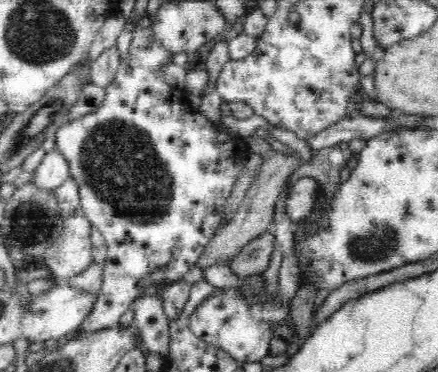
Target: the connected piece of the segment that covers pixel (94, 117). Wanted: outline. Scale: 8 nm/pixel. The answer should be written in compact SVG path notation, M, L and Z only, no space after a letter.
M140 17L140 21L136 24L134 32L132 32L132 42L130 42L130 50L128 50L128 58L120 61L114 78L110 84L104 88L104 98L101 101L100 108L89 115L83 116L81 119L71 123L64 123L55 136L57 142L57 150L60 151L69 162L72 178L80 185L80 206L84 210L86 218L96 227L107 242L108 254L107 262L104 267L103 283L99 290L99 299L93 311L86 317L86 320L80 325L77 333L74 333L66 340L77 341L82 337L94 337L102 331L116 328L118 320L128 312L130 304L137 298L140 298L146 286L156 284L159 287L174 284L176 281L182 281L184 276L190 272L190 268L197 266L198 259L202 256L202 252L207 247L210 239L216 234L216 231L222 225L222 216L224 214L224 201L230 196L233 185L238 179L238 174L245 164L246 153L235 150L234 140L230 139L226 133L218 133L216 127L206 119L204 115L195 111L188 111L184 106L180 108L180 104L172 104L176 102L172 98L174 87L168 85L162 79L162 72L168 64L172 64L173 54L166 49L162 43L158 43L156 39L156 31L153 29L153 20L148 17Z

